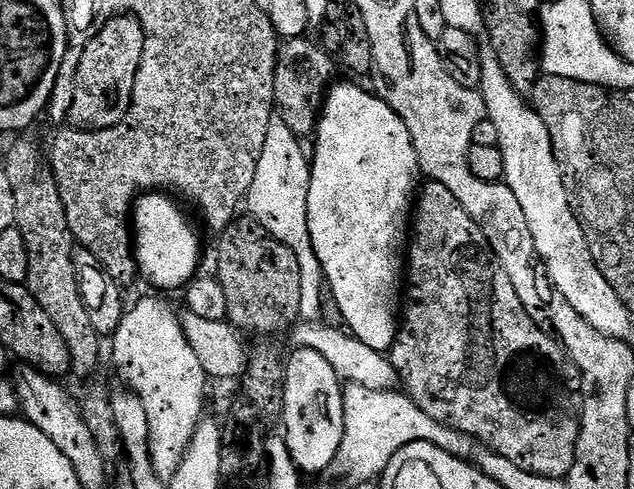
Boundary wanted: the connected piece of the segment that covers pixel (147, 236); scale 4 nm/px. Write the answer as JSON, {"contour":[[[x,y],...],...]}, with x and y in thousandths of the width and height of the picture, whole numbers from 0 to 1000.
{"contour":[[[235,393],[216,405],[205,440],[211,456],[211,526],[219,566],[252,593],[282,595],[295,587],[314,554],[309,550],[315,544],[315,487],[282,417],[263,395]]]}

